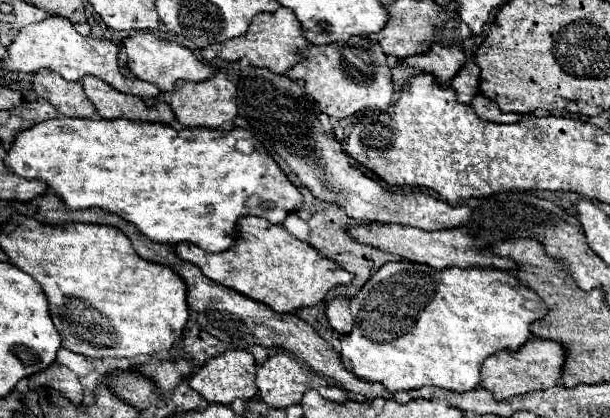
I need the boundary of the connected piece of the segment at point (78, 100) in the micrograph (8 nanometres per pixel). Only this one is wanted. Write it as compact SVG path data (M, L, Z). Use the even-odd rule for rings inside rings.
M41 68L33 76L33 90L51 102L63 116L91 118L95 114L93 102L85 96L81 82L67 82L57 72Z

